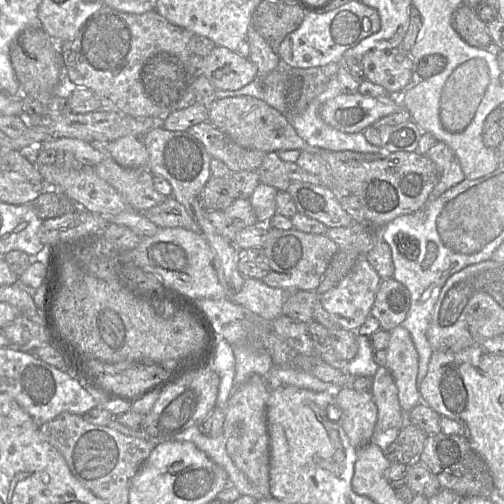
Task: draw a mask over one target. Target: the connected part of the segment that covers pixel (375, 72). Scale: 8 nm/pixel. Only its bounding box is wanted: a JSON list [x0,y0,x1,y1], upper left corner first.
[360,49,414,97]

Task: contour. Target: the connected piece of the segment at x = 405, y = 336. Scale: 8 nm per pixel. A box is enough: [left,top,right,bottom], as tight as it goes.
[386,325,421,414]

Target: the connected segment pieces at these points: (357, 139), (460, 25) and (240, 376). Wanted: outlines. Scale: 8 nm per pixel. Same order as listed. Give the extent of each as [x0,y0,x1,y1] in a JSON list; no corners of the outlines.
[[290,77,380,153],[451,4,492,48],[233,347,274,390]]

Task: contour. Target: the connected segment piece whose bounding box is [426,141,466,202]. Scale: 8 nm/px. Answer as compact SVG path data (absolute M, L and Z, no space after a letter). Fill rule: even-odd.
M438 141L430 148L426 156L436 164L439 170L438 183L429 196L428 202L432 202L466 178L457 156L446 143Z

